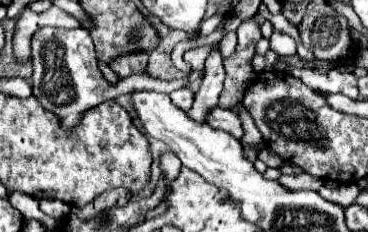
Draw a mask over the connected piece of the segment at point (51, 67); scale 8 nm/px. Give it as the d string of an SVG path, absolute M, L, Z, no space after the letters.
M56 27L38 29L32 37L32 65L34 65L34 75L32 75L34 95L48 111L56 113L62 119L64 127L72 127L84 111L88 111L108 99L114 99L116 95L122 95L126 91L148 90L170 94L172 91L191 85L196 92L203 76L200 71L192 71L188 77L165 81L153 78L144 72L120 79L117 85L110 85L102 77L102 73L96 65L92 37L82 27L78 27L78 29L56 29Z

